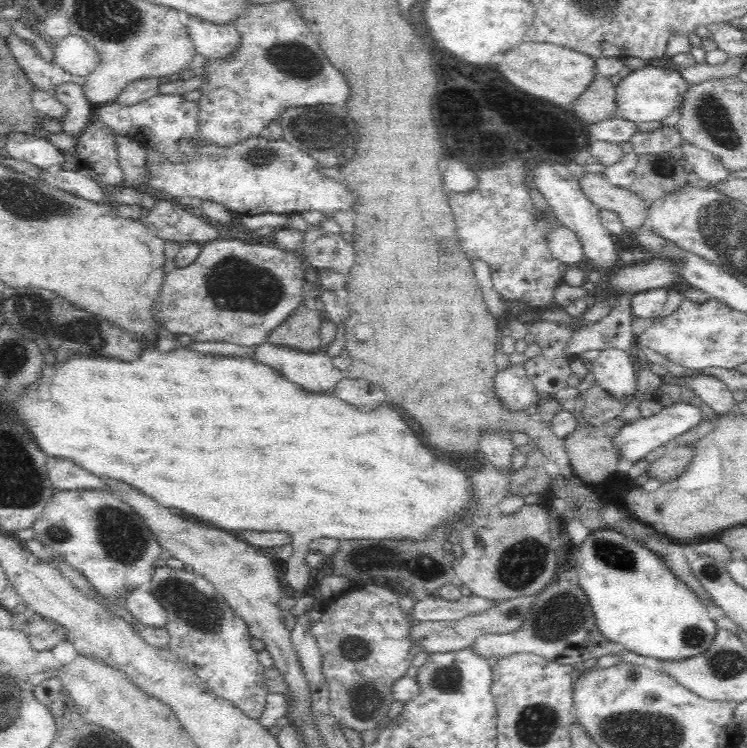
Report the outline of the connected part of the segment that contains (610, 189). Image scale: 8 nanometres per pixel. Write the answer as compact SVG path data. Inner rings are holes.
M588 172L580 176L578 182L586 198L590 199L596 208L614 211L620 217L627 232L648 223L646 201L629 188L612 186L603 174Z

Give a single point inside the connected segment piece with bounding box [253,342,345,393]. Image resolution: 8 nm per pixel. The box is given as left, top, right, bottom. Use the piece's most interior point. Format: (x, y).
(313, 371)

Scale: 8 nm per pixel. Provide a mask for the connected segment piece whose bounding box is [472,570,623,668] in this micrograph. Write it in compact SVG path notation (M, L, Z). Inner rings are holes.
M573 570L560 574L535 595L532 612L524 618L520 628L508 634L479 636L472 647L486 660L494 657L499 661L516 653L530 653L573 668L586 660L594 661L606 655L619 654L623 650L622 645L610 642L599 631L590 601L577 583Z

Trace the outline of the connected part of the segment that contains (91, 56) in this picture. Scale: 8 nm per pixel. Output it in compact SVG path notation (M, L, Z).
M70 33L64 38L52 43L54 63L60 66L63 75L85 77L94 72L99 66L100 57L98 51L86 39Z

